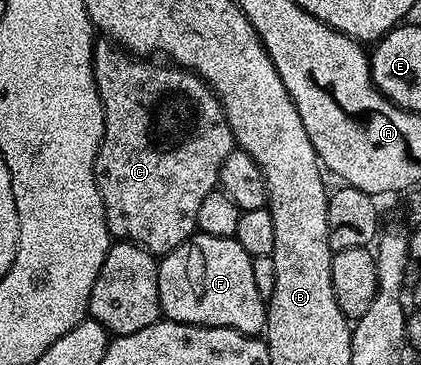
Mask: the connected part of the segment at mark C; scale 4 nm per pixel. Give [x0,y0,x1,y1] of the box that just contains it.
[94,41,236,257]

